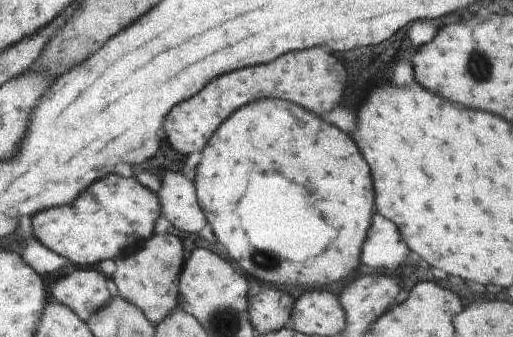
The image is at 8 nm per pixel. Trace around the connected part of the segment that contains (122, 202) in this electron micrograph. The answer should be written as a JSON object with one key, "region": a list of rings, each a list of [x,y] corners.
{"region":[[[114,172],[94,182],[94,186],[84,190],[70,206],[54,206],[36,214],[32,218],[32,230],[34,238],[58,256],[78,266],[96,266],[102,260],[120,258],[150,238],[160,215],[155,192],[142,186],[136,177],[124,178]]]}

